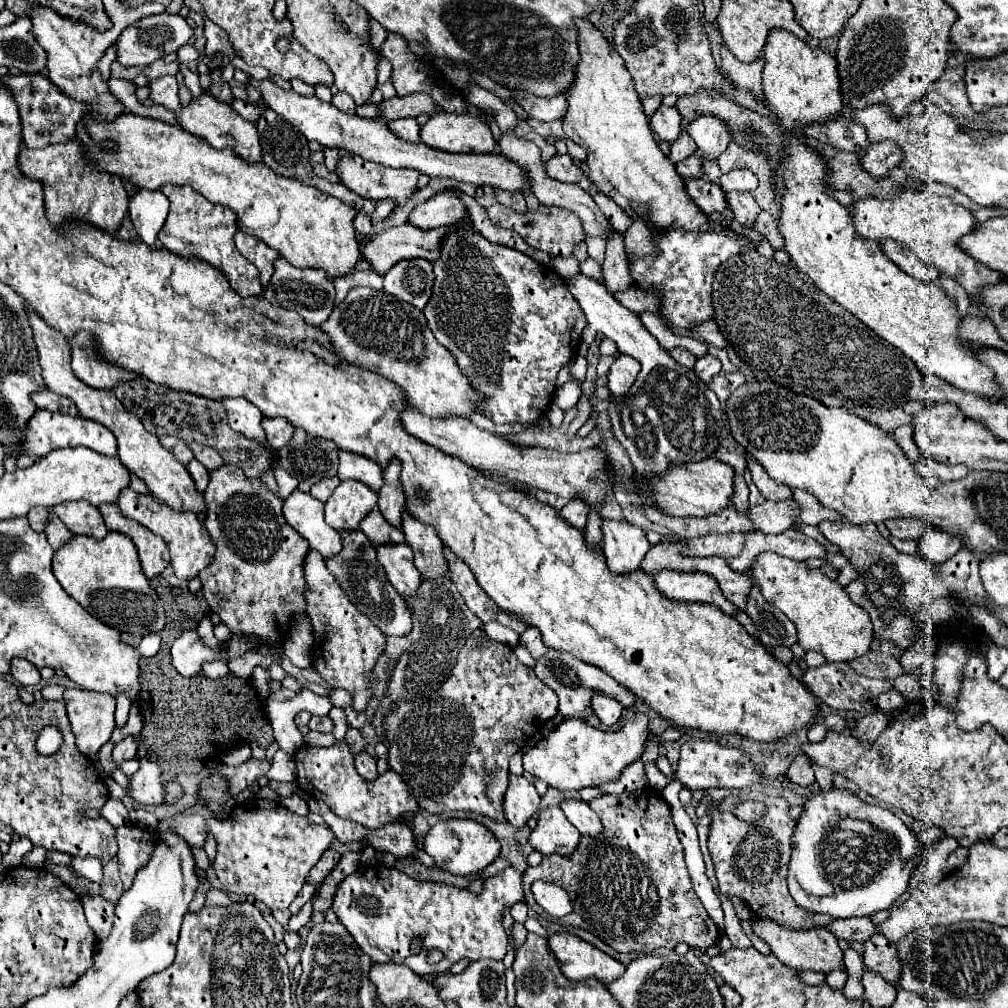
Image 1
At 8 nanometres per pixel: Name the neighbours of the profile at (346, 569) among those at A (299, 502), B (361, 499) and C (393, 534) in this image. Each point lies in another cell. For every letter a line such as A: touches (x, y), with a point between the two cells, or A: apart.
A: touches (340, 549)
B: touches (349, 529)
C: touches (367, 537)

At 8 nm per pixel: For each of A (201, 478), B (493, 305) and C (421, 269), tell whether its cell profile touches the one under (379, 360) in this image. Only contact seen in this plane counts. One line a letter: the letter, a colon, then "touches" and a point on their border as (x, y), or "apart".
A: apart
B: touches (454, 358)
C: touches (401, 300)

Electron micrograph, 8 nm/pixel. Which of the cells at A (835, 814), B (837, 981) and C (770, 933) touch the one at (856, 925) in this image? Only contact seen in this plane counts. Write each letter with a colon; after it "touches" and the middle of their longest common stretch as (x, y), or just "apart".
A: touches (852, 917)
B: apart
C: touches (831, 932)

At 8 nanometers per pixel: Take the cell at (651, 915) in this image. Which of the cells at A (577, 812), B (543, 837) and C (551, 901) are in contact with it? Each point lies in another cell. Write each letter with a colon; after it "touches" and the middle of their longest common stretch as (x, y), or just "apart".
A: touches (599, 821)
B: touches (562, 855)
C: touches (559, 887)

